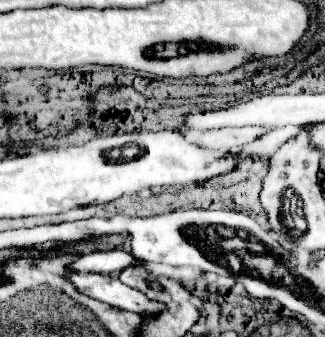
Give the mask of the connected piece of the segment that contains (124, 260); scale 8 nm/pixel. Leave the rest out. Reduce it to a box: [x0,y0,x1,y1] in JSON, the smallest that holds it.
[68,249,134,273]

